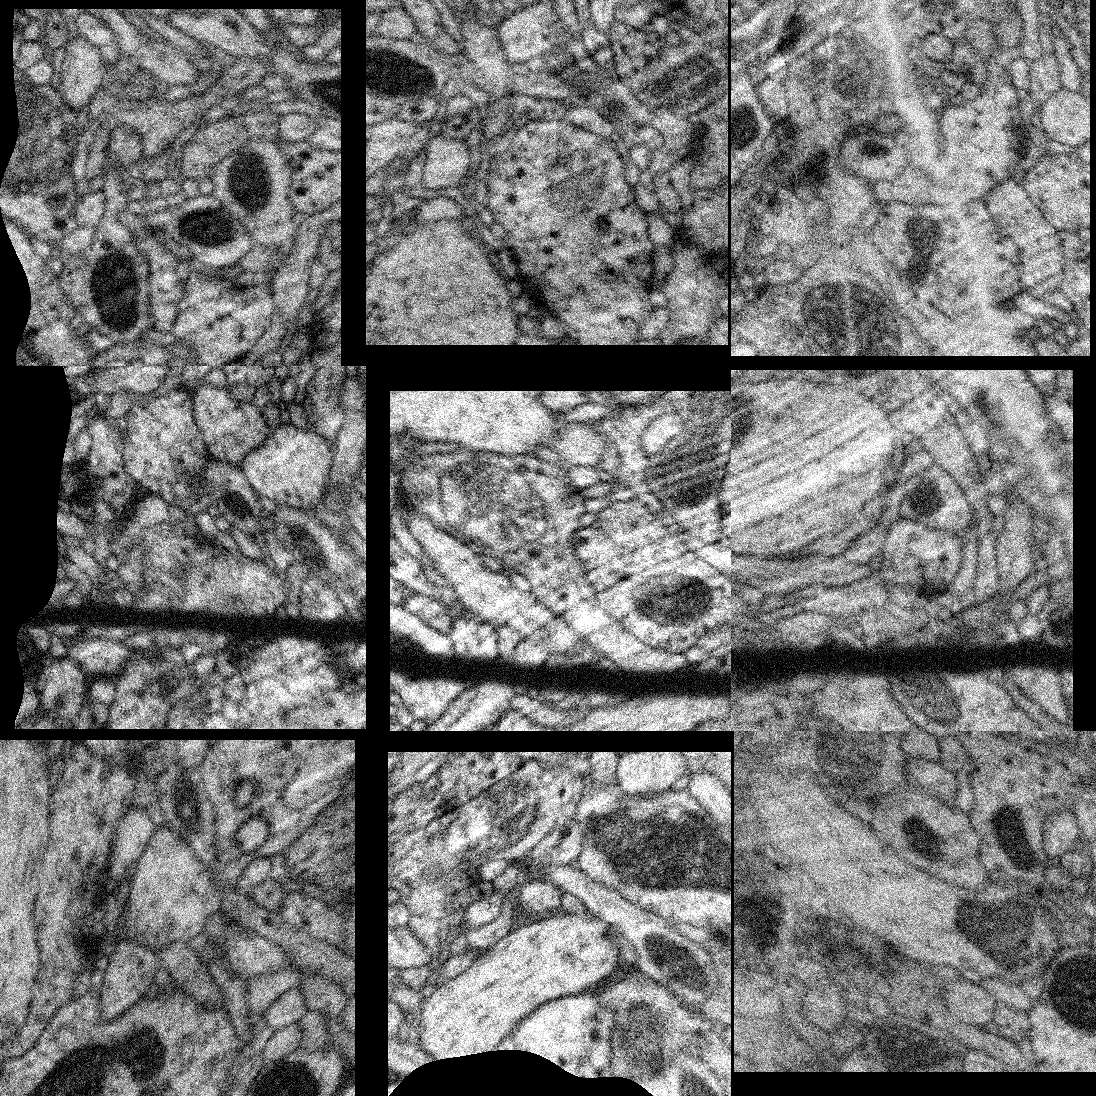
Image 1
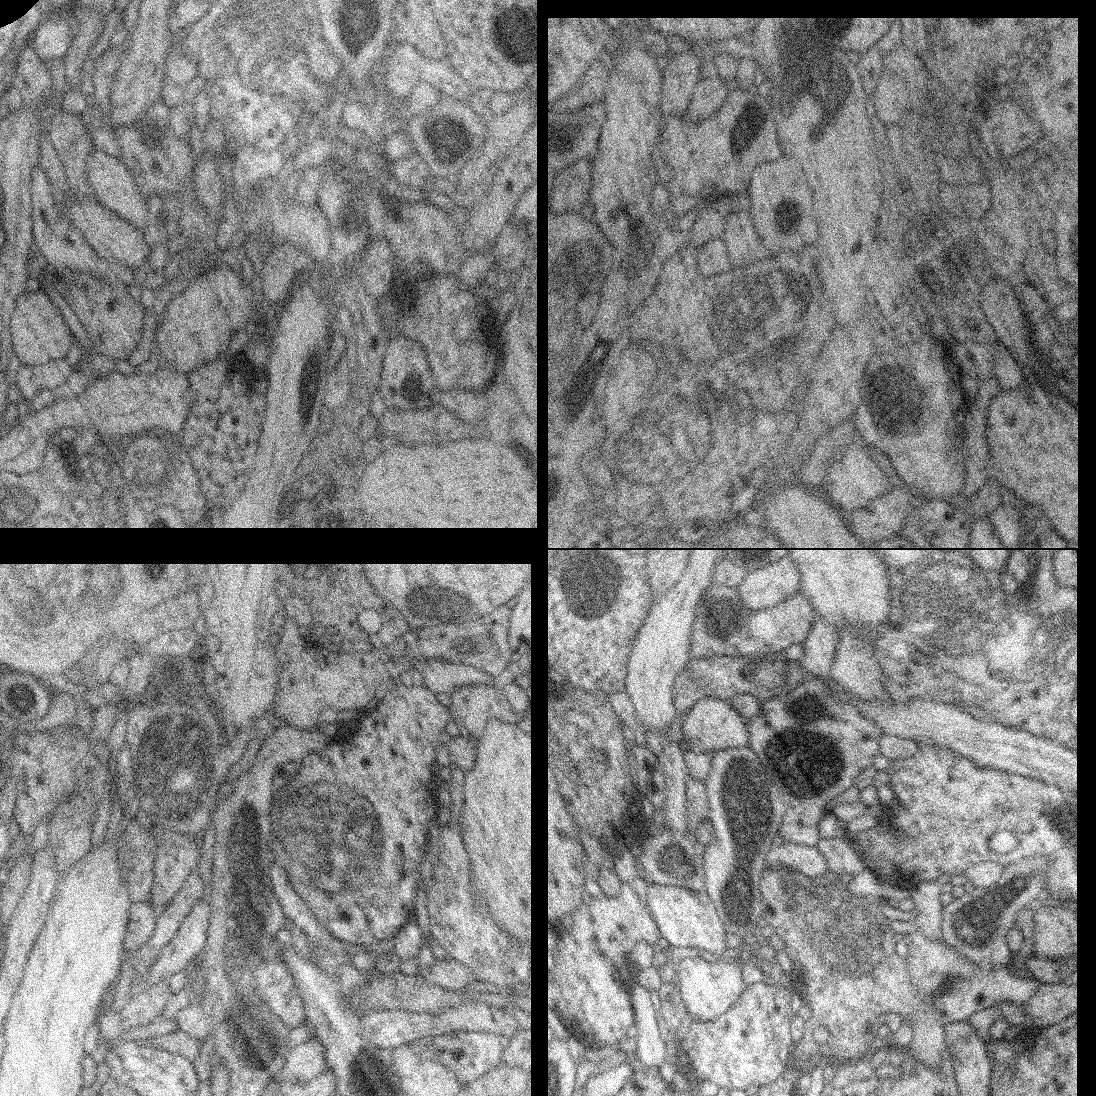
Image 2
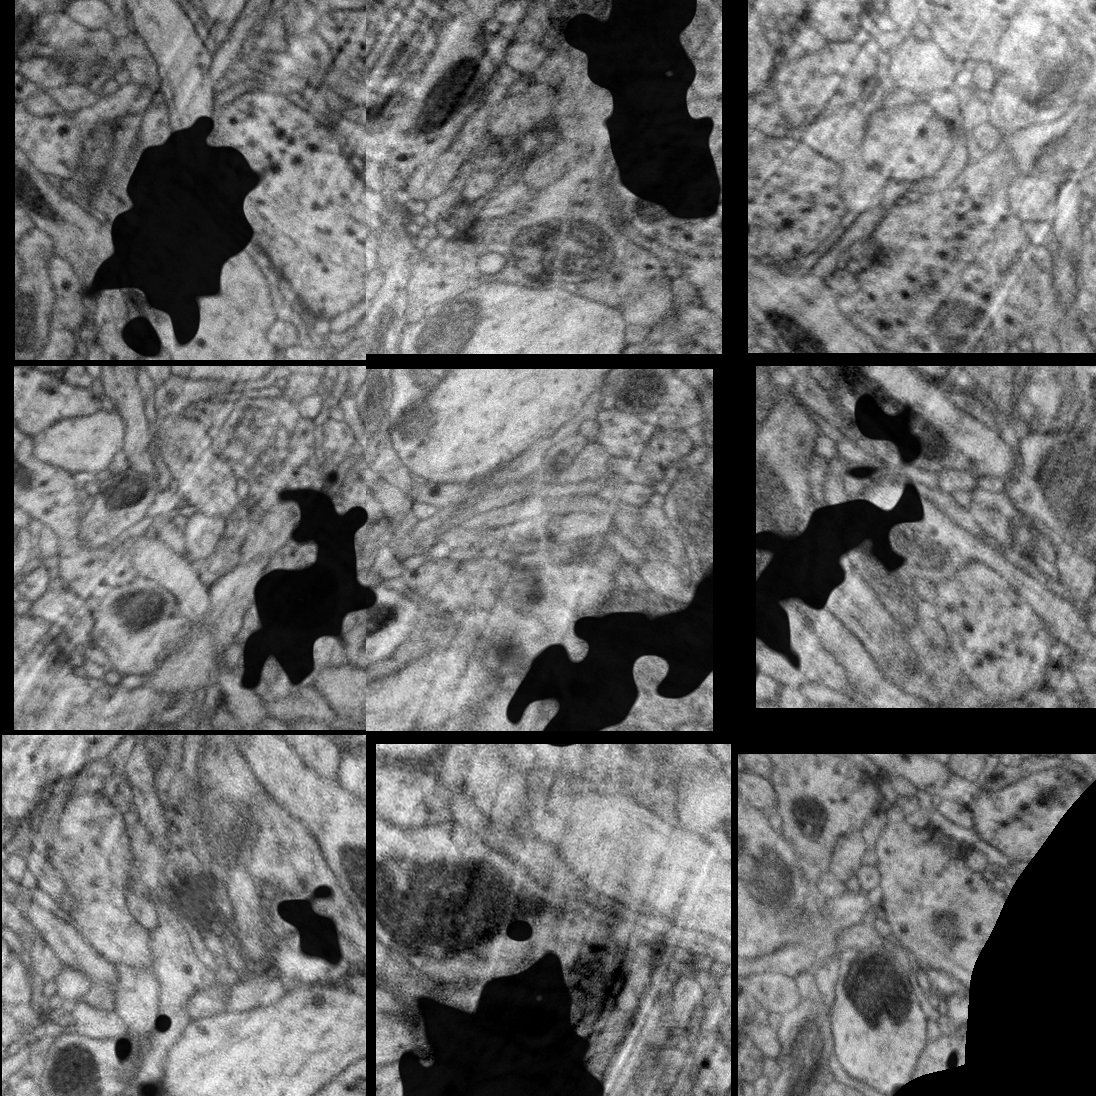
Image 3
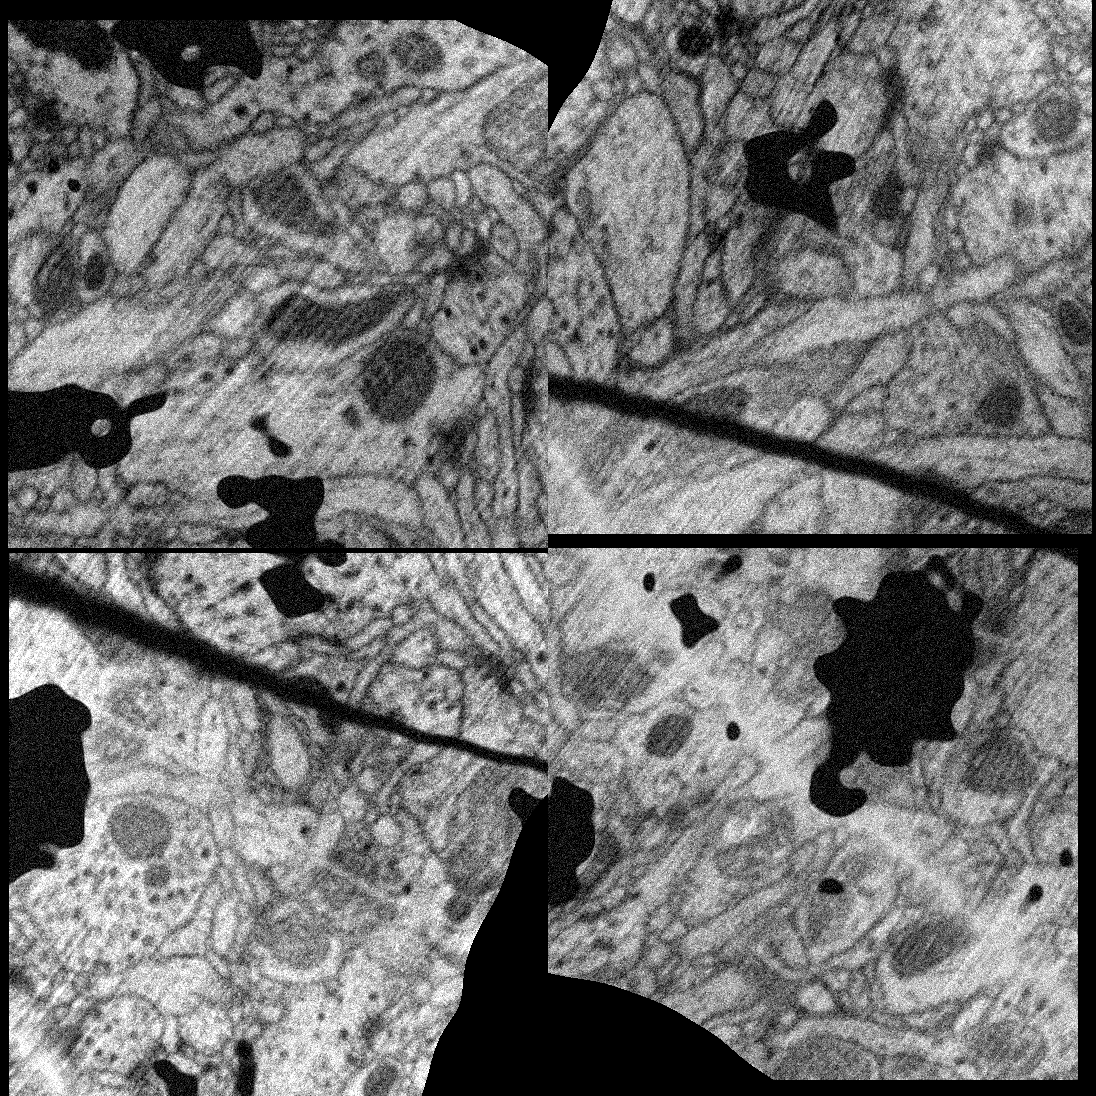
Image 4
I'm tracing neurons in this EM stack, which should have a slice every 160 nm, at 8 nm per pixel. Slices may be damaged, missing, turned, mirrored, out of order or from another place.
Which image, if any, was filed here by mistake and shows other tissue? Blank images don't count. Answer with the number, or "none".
none

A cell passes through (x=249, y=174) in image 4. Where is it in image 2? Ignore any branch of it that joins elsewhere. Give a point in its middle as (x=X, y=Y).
(x=707, y=991)

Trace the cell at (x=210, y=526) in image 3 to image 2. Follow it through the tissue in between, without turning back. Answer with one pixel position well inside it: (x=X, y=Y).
(x=716, y=722)

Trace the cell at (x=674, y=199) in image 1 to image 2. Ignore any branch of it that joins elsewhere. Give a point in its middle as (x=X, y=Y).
(x=246, y=912)

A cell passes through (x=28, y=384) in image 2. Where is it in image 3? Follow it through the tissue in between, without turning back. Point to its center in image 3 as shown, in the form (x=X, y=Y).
(x=903, y=0)

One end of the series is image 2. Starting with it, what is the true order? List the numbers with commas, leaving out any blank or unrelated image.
2, 1, 3, 4

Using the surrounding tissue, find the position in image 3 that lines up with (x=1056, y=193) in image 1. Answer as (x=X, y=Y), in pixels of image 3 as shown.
(x=890, y=137)

